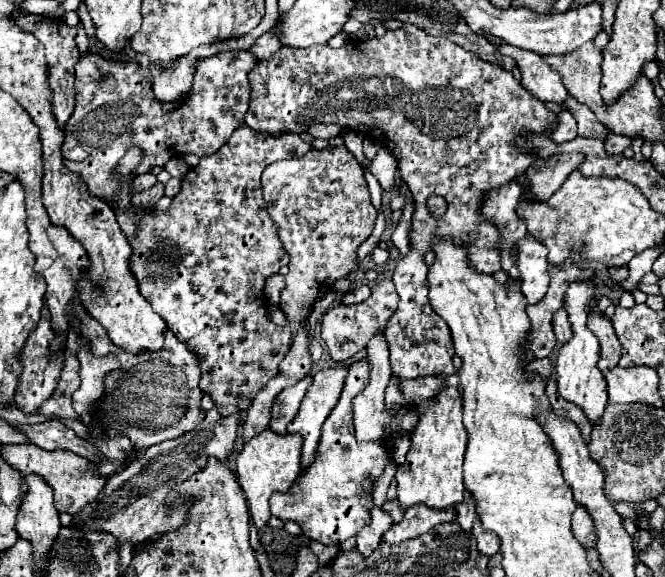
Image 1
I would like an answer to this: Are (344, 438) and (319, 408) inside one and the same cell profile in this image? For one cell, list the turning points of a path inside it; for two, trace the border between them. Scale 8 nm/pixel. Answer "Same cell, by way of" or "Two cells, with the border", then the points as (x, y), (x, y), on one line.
Two cells, with the border (299, 478), (318, 456), (323, 424), (339, 401), (340, 393), (345, 385), (348, 367)

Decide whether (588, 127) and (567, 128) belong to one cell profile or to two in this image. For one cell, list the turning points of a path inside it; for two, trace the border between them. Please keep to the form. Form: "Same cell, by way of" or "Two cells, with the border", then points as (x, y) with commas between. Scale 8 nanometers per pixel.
Two cells, with the border (567, 109), (568, 111), (571, 111), (571, 114), (573, 114), (575, 120), (577, 121), (578, 137)

